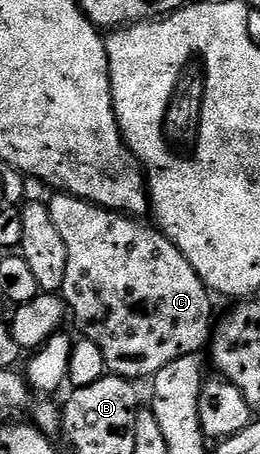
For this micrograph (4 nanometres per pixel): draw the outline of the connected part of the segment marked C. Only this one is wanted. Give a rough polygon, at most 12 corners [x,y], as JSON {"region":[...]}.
{"region":[[57,193],[59,294],[106,368],[204,352],[214,296],[144,218]]}

